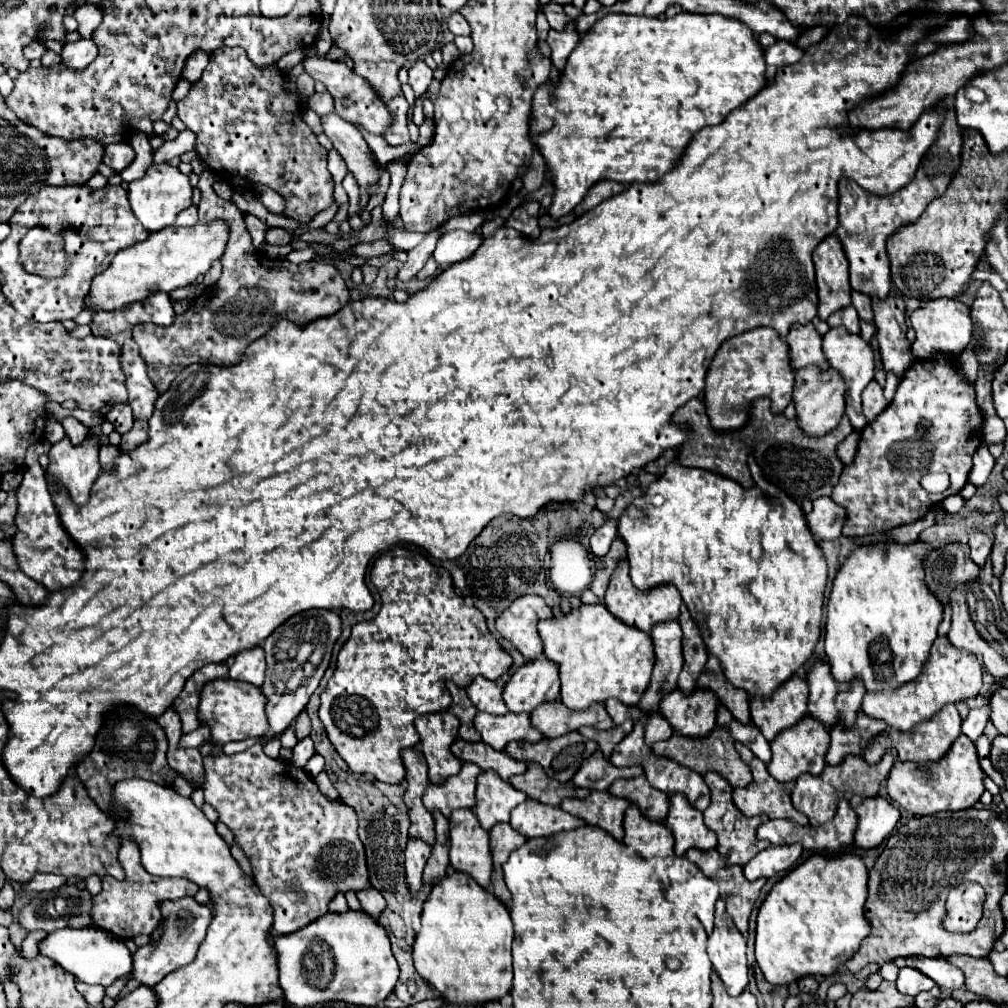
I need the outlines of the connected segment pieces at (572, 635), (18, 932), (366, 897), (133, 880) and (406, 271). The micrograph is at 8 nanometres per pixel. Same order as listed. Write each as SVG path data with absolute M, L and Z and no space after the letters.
M581 605L563 619L541 621L539 637L545 657L559 665L561 701L571 711L583 711L611 697L627 707L635 707L641 701L655 663L651 637L613 619L605 605Z
M13 922L11 926L8 927L10 940L12 944L18 949L21 950L22 943L28 935L28 931L22 926L18 926L17 923Z
M367 889L367 891L359 891L357 893L357 899L361 901L361 907L367 915L371 915L373 919L377 919L377 915L381 911L385 911L385 899L383 895L377 891L377 889Z
M125 837L121 841L121 849L119 849L119 863L125 869L125 879L123 881L117 881L113 877L101 879L103 889L93 899L93 923L99 929L109 931L119 939L131 939L133 935L139 935L139 933L149 935L161 921L161 913L157 909L159 901L179 899L179 897L185 897L185 895L195 895L199 891L199 887L195 883L187 881L187 879L149 875L145 871L145 867L141 867L139 855L141 853L139 853L139 847L137 847L135 839Z
M429 231L425 235L425 239L415 249L409 251L407 263L397 273L397 279L399 281L411 281L411 279L415 279L415 275L425 267L427 259L431 257L431 251L435 249L437 239L439 239L439 231Z

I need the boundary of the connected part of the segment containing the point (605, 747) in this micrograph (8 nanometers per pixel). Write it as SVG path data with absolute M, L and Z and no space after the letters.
M619 725L619 727L613 727L613 729L609 729L609 731L597 731L597 729L593 729L593 727L581 727L579 733L585 735L587 739L593 739L593 741L599 745L601 753L605 755L605 759L609 759L613 747L625 737L625 731L623 731L621 725Z

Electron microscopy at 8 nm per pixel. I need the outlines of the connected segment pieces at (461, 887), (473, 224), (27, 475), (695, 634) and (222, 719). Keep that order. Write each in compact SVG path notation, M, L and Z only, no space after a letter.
M453 873L441 879L421 913L421 929L415 935L415 969L433 985L447 1005L485 1007L511 991L513 923L503 903L481 889L469 875Z
M475 211L475 213L469 213L469 215L453 217L453 219L445 221L443 225L439 225L439 229L441 229L441 235L445 235L447 231L453 231L453 229L477 231L477 227L479 227L481 223L483 223L483 213L481 213L481 211Z
M39 441L29 447L27 459L25 459L25 469L23 469L23 481L17 491L17 513L15 513L15 535L11 539L13 545L13 555L17 559L19 569L35 579L37 583L43 583L47 591L63 591L73 587L85 569L85 555L79 545L73 543L65 527L61 525L59 513L51 501L51 495L47 491L47 481L45 481L45 471L41 469L37 457L43 451L49 451L51 443L49 441Z
M685 605L681 607L679 625L683 629L683 657L685 657L685 665L679 675L679 689L681 689L681 693L689 695L695 691L697 677L703 673L709 657L707 657L707 649L703 645L703 639L699 635L699 629L693 623Z
M215 679L207 683L201 691L199 703L201 725L211 729L211 743L225 745L229 741L243 741L247 737L263 737L269 733L269 719L265 715L265 695L261 695L259 687L253 687L245 681L233 679Z

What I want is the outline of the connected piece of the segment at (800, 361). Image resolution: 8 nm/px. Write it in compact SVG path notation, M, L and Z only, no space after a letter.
M793 323L785 341L789 345L789 363L795 371L809 367L809 365L815 365L821 369L829 367L821 351L821 335L815 331L811 323L807 325Z

